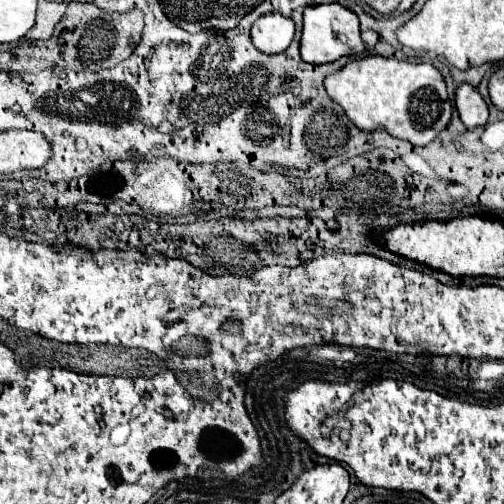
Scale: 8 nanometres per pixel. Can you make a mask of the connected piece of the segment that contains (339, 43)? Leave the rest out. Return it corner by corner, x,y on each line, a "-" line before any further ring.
338,2
308,6
304,10
304,28
300,40
300,54
304,62
326,64
342,56
354,56
362,52
364,52
364,44
360,40
360,24
358,24
358,16
352,10
340,6

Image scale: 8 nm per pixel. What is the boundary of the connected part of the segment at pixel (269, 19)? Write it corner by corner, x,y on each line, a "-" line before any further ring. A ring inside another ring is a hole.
278,12
266,14
252,24
252,44
264,54
284,52
294,38
294,22

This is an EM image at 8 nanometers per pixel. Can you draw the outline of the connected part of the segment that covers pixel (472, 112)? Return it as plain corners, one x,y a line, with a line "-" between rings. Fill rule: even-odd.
462,84
456,90
456,110
460,114
460,120
464,122
466,128
478,128
478,126
486,126
488,122
488,104
484,102
484,98
478,94
476,88
472,88
470,84

